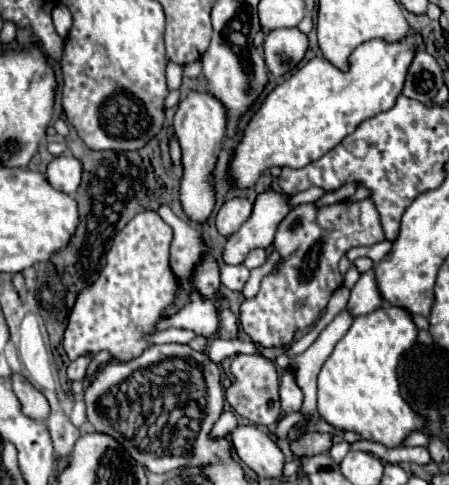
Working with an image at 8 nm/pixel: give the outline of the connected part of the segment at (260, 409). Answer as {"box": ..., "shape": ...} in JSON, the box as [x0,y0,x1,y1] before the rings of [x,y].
{"box":[226,354,280,426],"shape":[[[238,354],[232,362],[232,386],[226,390],[226,400],[230,406],[246,420],[258,426],[276,424],[280,418],[280,400],[278,400],[278,372],[272,360],[258,354]]]}

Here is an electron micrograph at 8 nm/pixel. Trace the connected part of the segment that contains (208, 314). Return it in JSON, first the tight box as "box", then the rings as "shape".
{"box":[154,292,218,338],"shape":[[[190,292],[188,304],[176,316],[162,318],[156,324],[154,332],[162,332],[166,328],[186,328],[186,330],[194,330],[204,338],[210,338],[214,336],[216,326],[218,326],[218,318],[214,304],[210,300],[200,298],[196,292]]]}

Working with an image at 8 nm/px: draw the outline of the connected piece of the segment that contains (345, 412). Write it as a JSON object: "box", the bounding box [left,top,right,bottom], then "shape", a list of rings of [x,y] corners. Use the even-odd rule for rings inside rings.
{"box":[318,306,428,448],"shape":[[[388,306],[388,308],[378,308],[376,312],[366,316],[356,316],[350,330],[336,344],[334,352],[330,354],[330,358],[326,360],[326,364],[318,374],[318,414],[338,430],[358,432],[364,440],[380,442],[386,448],[404,448],[404,440],[412,432],[426,430],[428,426],[428,420],[422,414],[414,412],[414,408],[410,408],[406,400],[402,400],[398,374],[396,374],[400,356],[412,348],[416,336],[418,336],[418,328],[410,312],[404,308]]]}

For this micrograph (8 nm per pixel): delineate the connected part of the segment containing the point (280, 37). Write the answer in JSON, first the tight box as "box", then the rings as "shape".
{"box":[264,28,308,76],"shape":[[[298,28],[272,30],[264,38],[264,60],[274,76],[282,76],[298,66],[308,50],[308,38]]]}

